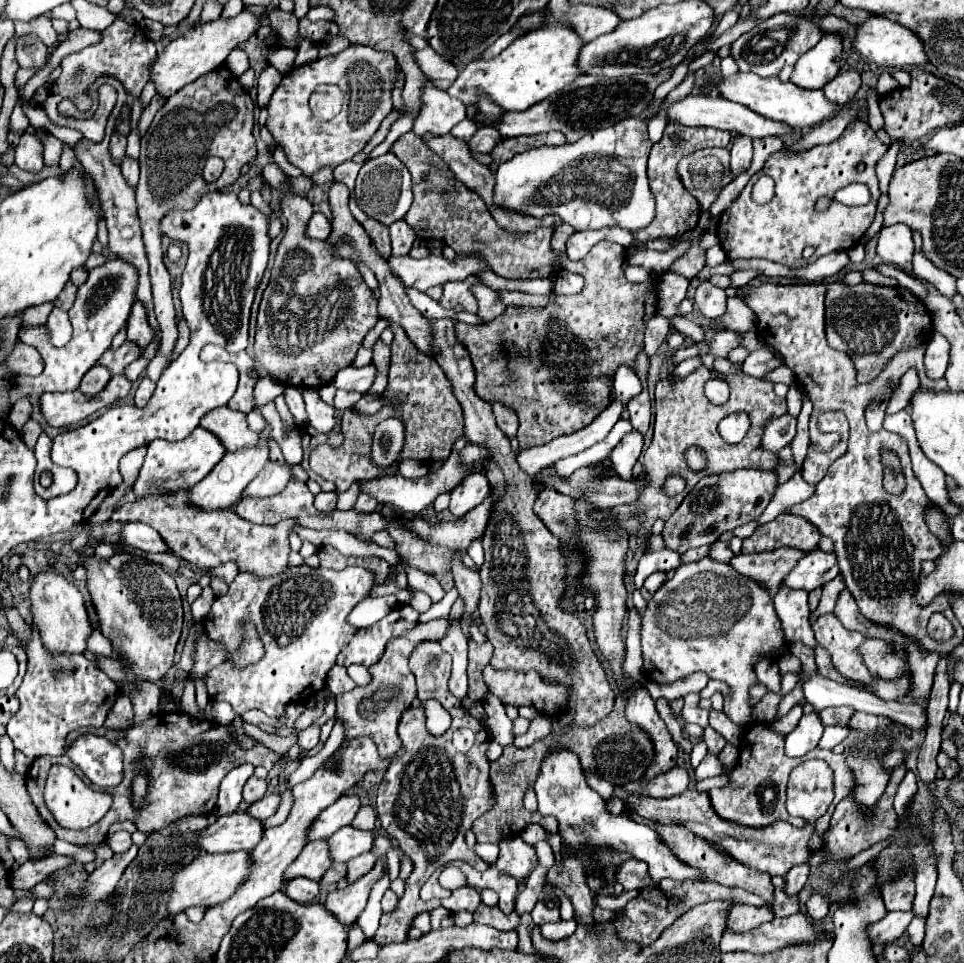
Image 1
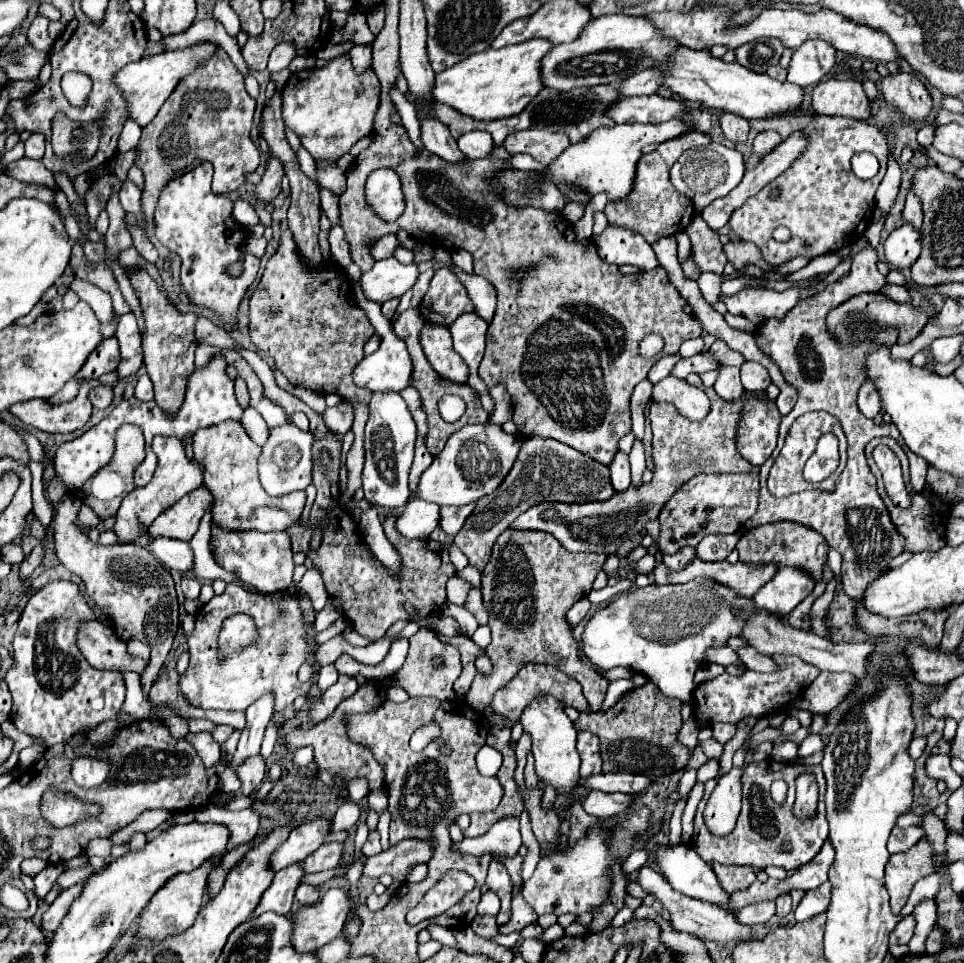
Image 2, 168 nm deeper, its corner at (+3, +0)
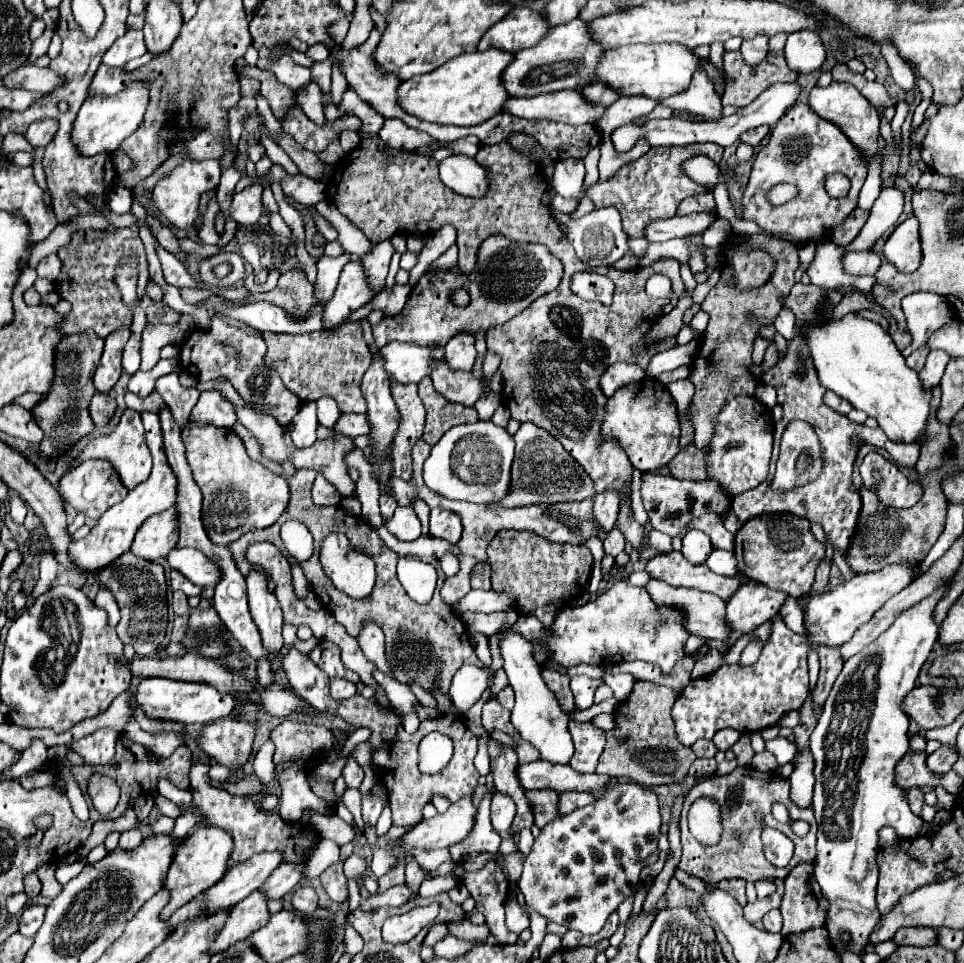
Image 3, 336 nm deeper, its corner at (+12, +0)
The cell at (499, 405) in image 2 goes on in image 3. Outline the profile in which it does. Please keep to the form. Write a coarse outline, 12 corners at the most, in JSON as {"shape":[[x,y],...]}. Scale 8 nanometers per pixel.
{"shape":[[492,352],[484,358],[484,376],[490,380],[500,364],[500,358]]}

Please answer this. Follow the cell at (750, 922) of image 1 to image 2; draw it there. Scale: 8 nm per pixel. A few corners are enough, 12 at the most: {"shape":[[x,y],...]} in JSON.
{"shape":[[755,902],[739,910],[741,924],[765,924],[775,914],[775,902]]}

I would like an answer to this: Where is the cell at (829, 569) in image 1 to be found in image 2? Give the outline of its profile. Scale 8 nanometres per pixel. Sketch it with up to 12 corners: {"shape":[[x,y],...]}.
{"shape":[[797,568],[751,598],[757,610],[787,616],[815,582]]}

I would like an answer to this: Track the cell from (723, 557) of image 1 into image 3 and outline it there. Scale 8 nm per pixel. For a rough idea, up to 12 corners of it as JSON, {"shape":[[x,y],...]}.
{"shape":[[690,530],[682,538],[682,554],[692,564],[704,564],[712,552],[710,536]]}

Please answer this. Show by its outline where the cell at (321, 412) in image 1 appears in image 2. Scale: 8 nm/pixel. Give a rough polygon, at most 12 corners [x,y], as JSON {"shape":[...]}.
{"shape":[[341,402],[325,410],[329,430],[347,434],[353,426],[353,406]]}

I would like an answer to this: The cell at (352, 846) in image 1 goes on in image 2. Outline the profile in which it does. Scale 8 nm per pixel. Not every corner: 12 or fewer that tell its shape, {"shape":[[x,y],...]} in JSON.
{"shape":[[319,846],[303,860],[303,872],[337,868],[343,846]]}

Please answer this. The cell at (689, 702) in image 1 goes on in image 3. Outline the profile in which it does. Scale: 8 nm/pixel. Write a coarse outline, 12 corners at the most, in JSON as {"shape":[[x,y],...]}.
{"shape":[[696,740],[692,750],[698,758],[714,758],[712,740]]}

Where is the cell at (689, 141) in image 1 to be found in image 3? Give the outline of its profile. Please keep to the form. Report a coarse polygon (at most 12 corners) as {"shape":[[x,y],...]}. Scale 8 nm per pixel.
{"shape":[[711,142],[650,148],[590,186],[594,208],[614,206],[630,238],[672,218],[684,198],[706,192],[680,162]]}

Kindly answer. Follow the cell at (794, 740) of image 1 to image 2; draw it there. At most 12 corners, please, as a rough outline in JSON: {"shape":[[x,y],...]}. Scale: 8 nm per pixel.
{"shape":[[775,744],[771,758],[791,762],[797,758],[797,744]]}

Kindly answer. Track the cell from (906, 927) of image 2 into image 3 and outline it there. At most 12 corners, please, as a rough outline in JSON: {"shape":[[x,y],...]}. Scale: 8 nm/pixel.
{"shape":[[898,928],[892,940],[900,946],[930,946],[932,928]]}

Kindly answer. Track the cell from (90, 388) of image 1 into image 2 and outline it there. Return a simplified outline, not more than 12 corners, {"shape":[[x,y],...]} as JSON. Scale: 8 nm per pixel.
{"shape":[[107,386],[89,394],[93,408],[105,410],[113,402],[113,390]]}

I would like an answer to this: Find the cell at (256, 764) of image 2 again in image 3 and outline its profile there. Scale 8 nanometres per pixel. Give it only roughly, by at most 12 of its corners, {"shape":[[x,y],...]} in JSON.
{"shape":[[212,722],[198,736],[208,756],[236,772],[250,760],[252,722]]}

